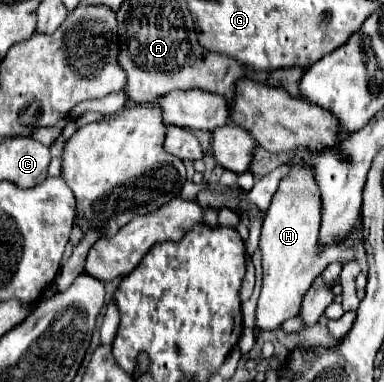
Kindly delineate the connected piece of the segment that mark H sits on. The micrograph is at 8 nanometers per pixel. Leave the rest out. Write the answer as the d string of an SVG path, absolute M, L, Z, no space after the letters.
M288 159L288 161L292 161L292 167L290 167L290 171L288 171L288 175L286 177L282 177L282 181L280 181L280 185L278 185L278 191L276 191L276 195L272 197L272 203L270 203L270 207L268 207L268 211L266 211L266 215L264 215L264 223L262 223L262 235L260 235L260 251L262 251L262 269L264 269L264 277L262 277L262 293L260 293L260 299L258 299L258 309L256 309L256 327L260 329L260 331L272 331L272 329L276 329L276 327L280 327L286 319L292 319L292 317L296 317L298 313L300 313L300 303L302 303L302 299L304 299L304 291L308 291L308 287L312 285L312 281L328 267L328 265L332 265L332 263L340 263L340 265L346 265L346 263L350 263L350 261L354 261L356 257L354 257L354 251L350 251L350 249L346 249L346 247L332 247L332 249L324 249L322 253L318 253L316 251L316 243L318 243L318 229L320 229L320 215L322 215L322 199L320 199L320 187L316 187L316 177L312 175L312 169L310 167L304 167L304 163L296 163L294 159Z

